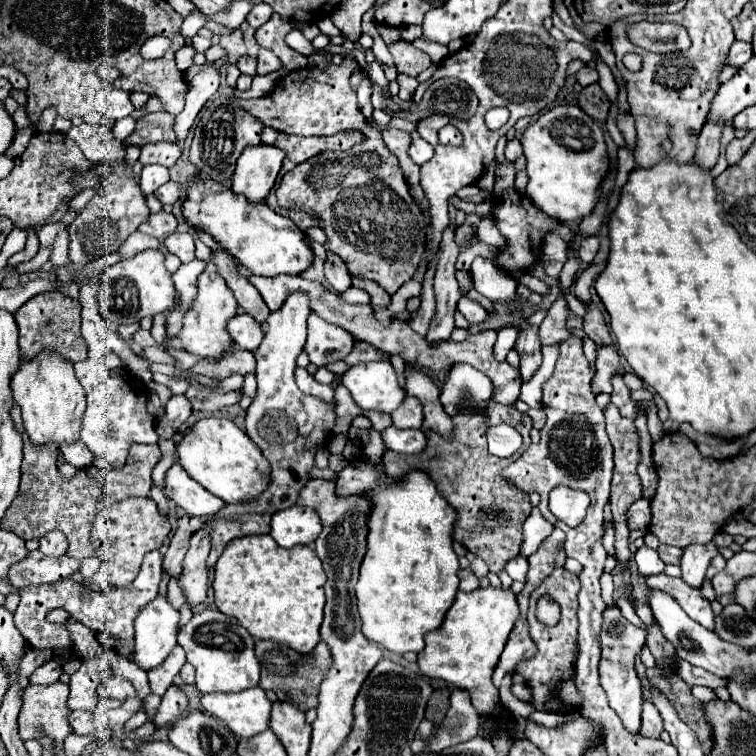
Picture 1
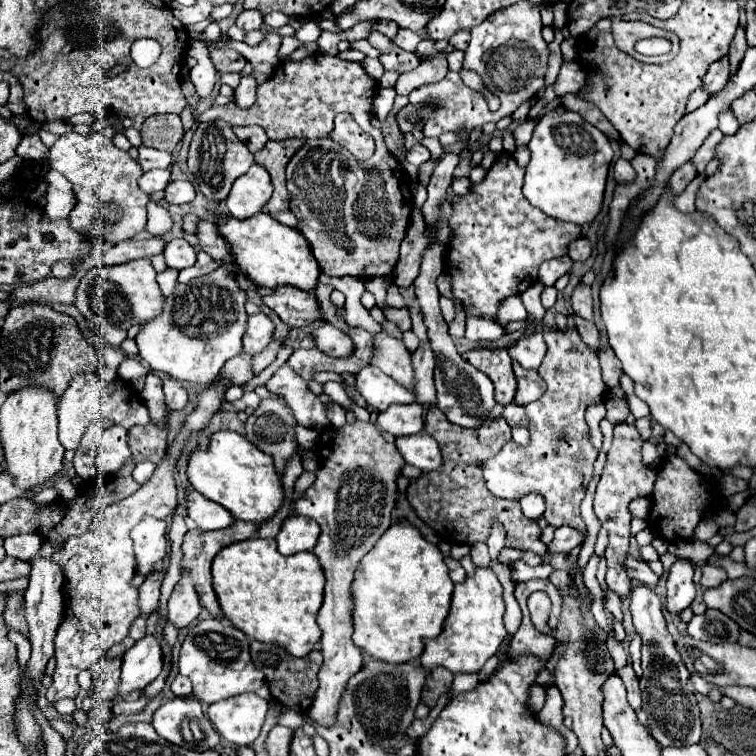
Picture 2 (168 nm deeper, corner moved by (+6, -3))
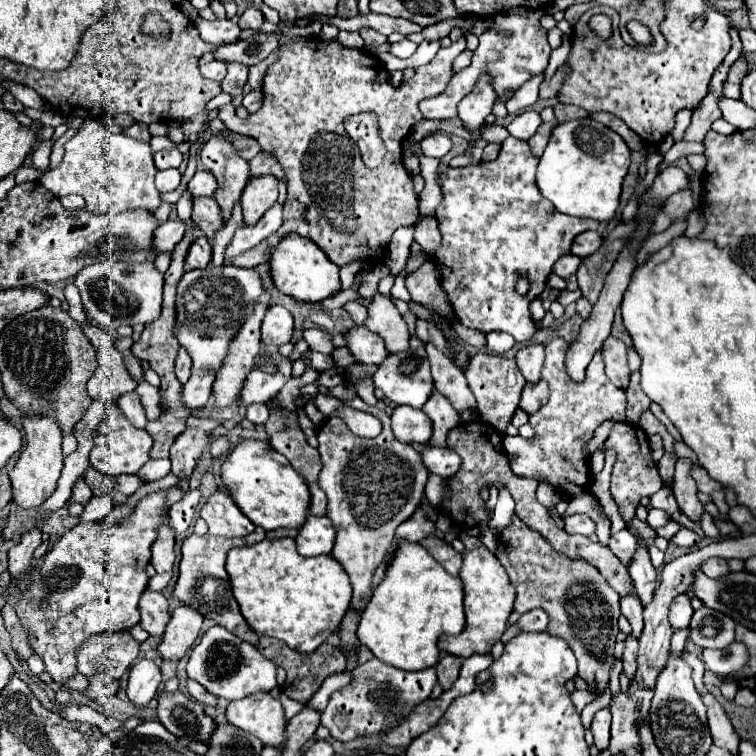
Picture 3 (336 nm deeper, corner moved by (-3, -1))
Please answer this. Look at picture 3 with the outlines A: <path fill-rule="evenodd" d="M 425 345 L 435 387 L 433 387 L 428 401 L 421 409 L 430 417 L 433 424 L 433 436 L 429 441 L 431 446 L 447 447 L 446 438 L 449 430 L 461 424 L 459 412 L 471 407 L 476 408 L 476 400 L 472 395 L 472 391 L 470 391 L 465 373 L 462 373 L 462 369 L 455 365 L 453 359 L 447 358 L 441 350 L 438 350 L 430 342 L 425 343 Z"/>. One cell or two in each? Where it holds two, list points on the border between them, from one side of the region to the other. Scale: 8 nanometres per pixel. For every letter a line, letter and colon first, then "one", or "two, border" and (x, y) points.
A: two, border (436, 386), (448, 399), (458, 413)

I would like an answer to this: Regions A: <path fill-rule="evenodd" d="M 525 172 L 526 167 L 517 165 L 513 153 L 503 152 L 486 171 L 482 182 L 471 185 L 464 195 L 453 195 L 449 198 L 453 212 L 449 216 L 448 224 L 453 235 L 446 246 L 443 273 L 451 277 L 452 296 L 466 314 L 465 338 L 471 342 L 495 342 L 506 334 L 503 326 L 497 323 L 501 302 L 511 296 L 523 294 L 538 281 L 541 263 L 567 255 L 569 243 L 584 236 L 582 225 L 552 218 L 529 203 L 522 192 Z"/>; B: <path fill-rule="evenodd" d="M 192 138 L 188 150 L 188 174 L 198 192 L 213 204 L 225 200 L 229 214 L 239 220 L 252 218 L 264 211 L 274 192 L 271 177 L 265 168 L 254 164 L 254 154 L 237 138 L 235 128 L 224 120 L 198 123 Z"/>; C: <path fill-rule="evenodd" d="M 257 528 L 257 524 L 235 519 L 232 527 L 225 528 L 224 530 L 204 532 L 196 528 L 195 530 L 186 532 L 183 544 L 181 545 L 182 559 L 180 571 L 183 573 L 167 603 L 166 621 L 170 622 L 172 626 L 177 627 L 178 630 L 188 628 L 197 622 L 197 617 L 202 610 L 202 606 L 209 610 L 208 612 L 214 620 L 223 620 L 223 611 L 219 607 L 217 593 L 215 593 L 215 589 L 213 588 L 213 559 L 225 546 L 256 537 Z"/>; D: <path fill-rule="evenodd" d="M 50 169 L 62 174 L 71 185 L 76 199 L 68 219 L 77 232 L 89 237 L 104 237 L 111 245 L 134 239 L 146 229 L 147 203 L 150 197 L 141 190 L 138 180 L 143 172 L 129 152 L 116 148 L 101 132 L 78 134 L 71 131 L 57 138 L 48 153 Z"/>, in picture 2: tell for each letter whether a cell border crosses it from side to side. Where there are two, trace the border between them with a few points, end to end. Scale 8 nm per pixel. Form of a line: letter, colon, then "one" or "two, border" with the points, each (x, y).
A: two, border (466, 315), (476, 315), (479, 318), (492, 319), (496, 322)
B: two, border (253, 162), (244, 174), (231, 185), (225, 200)
C: two, border (183, 572), (185, 571), (188, 574), (202, 605)
D: one

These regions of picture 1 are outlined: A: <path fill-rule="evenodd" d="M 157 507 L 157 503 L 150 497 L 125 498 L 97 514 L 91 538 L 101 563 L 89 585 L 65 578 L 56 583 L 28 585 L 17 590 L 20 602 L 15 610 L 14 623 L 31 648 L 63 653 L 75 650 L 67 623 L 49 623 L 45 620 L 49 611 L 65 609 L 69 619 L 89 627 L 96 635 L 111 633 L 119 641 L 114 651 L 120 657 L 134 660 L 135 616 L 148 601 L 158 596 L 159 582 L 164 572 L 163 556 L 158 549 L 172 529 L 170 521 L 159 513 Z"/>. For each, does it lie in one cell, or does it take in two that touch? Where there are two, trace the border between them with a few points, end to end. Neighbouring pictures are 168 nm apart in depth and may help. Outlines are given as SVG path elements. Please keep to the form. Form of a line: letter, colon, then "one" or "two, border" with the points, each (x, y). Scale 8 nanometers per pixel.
A: two, border (157, 550), (150, 550), (142, 558), (138, 573), (126, 586), (103, 591), (89, 585)

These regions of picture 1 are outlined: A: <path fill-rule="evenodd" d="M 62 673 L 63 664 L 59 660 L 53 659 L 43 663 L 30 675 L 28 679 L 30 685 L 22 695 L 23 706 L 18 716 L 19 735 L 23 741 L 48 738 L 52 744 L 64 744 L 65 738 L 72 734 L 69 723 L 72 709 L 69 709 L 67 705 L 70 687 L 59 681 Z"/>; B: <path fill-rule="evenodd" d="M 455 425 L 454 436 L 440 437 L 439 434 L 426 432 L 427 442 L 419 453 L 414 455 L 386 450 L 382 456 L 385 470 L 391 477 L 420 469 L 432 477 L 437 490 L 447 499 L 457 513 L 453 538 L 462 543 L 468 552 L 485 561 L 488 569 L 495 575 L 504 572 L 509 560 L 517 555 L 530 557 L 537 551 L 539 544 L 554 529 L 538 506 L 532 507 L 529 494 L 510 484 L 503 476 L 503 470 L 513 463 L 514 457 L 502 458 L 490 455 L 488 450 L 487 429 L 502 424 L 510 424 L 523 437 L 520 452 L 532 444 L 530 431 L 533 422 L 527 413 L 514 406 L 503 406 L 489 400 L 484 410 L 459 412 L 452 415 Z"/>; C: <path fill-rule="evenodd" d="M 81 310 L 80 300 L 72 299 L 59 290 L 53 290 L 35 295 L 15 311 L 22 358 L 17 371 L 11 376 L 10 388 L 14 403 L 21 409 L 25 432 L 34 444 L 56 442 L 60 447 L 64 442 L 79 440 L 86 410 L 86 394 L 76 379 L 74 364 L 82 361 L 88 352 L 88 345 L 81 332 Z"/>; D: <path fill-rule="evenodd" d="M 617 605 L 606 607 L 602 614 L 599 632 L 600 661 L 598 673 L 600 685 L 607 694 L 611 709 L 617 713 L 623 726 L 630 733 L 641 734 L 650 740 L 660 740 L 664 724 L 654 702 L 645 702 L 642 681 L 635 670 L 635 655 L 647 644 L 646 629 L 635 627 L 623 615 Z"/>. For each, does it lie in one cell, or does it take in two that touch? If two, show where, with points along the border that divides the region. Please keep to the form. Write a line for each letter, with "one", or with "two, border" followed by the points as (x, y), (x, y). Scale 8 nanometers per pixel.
A: two, border (58, 681), (49, 684), (30, 684)
B: two, border (532, 507), (529, 515), (521, 525), (522, 539), (519, 553)
C: two, border (22, 358), (30, 358), (43, 348), (51, 347), (73, 364)
D: two, border (644, 701), (641, 705), (639, 733)

